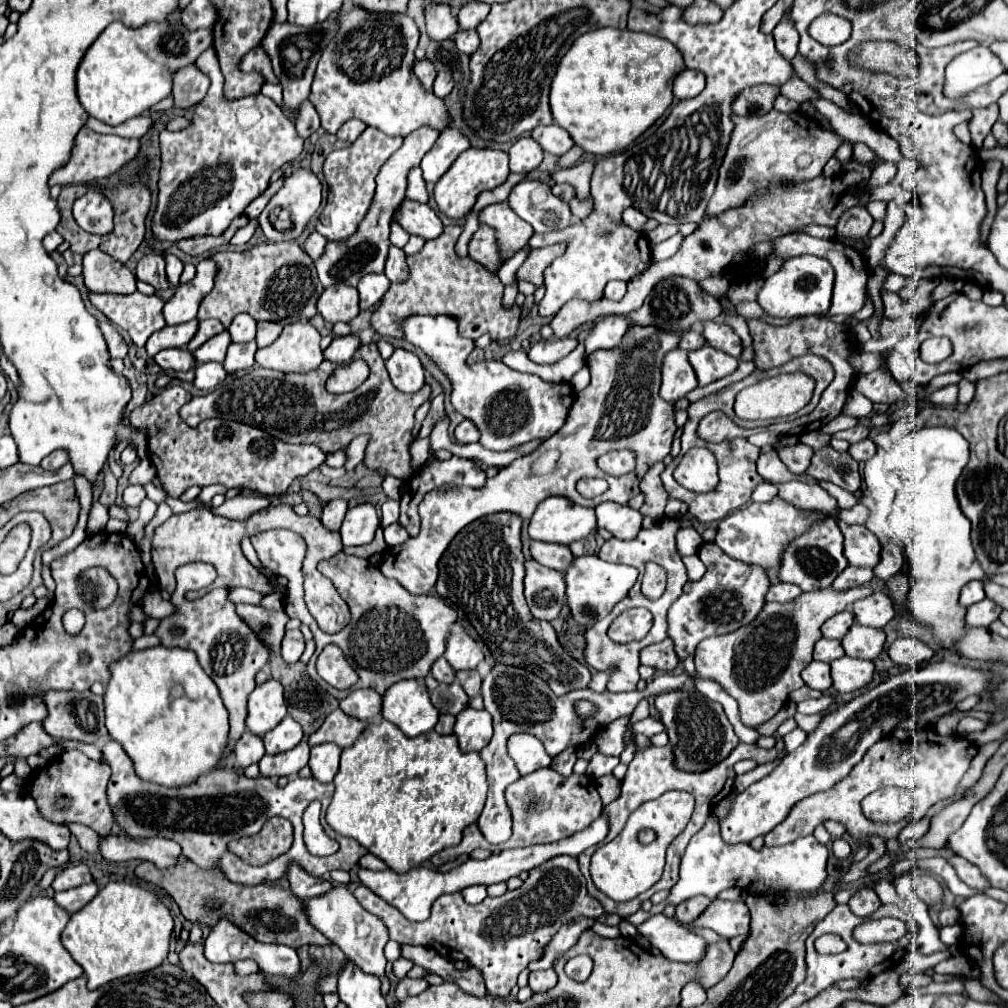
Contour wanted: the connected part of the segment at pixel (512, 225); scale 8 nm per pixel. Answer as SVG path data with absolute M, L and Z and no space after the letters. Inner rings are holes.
M495 203L485 207L479 213L479 221L491 225L497 231L497 241L501 245L501 253L505 259L523 249L533 235L529 223L521 221L507 203Z

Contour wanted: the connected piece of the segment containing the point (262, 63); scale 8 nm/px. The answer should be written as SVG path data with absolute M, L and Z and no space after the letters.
M261 45L253 47L249 53L243 55L243 59L239 61L239 69L245 73L257 71L263 75L263 79L267 83L279 83L279 79L273 75L273 67L269 63L269 55L265 55L265 49Z

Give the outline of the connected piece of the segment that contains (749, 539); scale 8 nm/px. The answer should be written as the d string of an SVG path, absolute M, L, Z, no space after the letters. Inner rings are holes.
M773 497L767 503L749 503L747 507L741 507L733 513L729 513L725 519L717 525L717 537L715 543L731 557L749 565L759 565L763 569L779 569L781 555L785 553L785 547L797 535L803 535L809 527L815 523L821 523L825 515L821 511L805 511L791 503L787 503L781 497Z

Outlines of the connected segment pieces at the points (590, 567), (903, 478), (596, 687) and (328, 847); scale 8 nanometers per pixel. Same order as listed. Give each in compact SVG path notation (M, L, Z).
M597 555L575 557L573 565L565 571L567 581L567 603L571 607L571 615L579 625L591 627L601 621L611 609L629 593L629 589L637 581L637 569L629 565L615 565L599 559Z
M923 427L907 434L903 437L886 431L874 438L877 449L889 450L885 453L887 479L897 491L889 527L903 541L909 559L911 615L929 623L935 639L955 651L949 643L965 629L965 607L957 603L959 591L971 579L987 577L971 547L971 523L961 513L955 497L955 481L969 461L969 443L951 427Z
M609 667L609 671L599 671L599 673L595 673L589 687L591 687L593 691L605 691L605 689L607 689L607 679L609 679L611 673L613 673L613 667Z
M313 801L303 815L303 825L305 825L305 845L307 849L311 849L313 855L331 855L339 849L337 841L331 839L319 821L321 815L321 803Z

